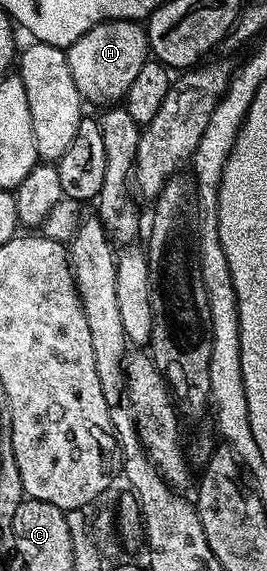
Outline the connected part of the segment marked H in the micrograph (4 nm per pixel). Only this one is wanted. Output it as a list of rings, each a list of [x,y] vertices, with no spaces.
[[[140,21],[99,24],[72,42],[67,53],[75,88],[79,88],[86,103],[94,102],[98,108],[124,99],[127,88],[131,88],[131,80],[135,80],[139,68],[143,68],[151,54],[146,27]]]

